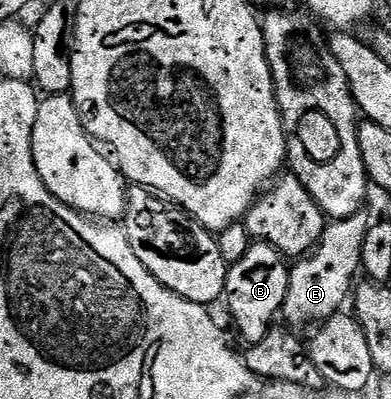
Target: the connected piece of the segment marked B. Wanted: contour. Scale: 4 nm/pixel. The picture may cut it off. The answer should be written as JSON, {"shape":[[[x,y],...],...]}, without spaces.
{"shape":[[[254,242],[249,251],[234,262],[227,271],[224,300],[233,321],[248,346],[259,343],[273,327],[274,317],[280,314],[288,294],[290,266],[286,258],[267,242]]]}

